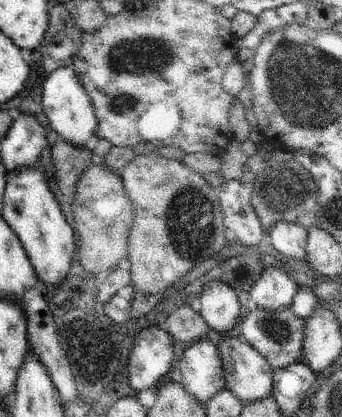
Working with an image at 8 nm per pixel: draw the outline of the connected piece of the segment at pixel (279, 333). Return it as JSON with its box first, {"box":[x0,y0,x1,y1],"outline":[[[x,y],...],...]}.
{"box":[238,306,305,370],"outline":[[[252,306],[238,326],[246,342],[268,361],[273,370],[288,368],[292,362],[298,362],[303,351],[305,321],[292,312],[291,306],[288,306],[286,310],[270,310],[270,308]]]}

